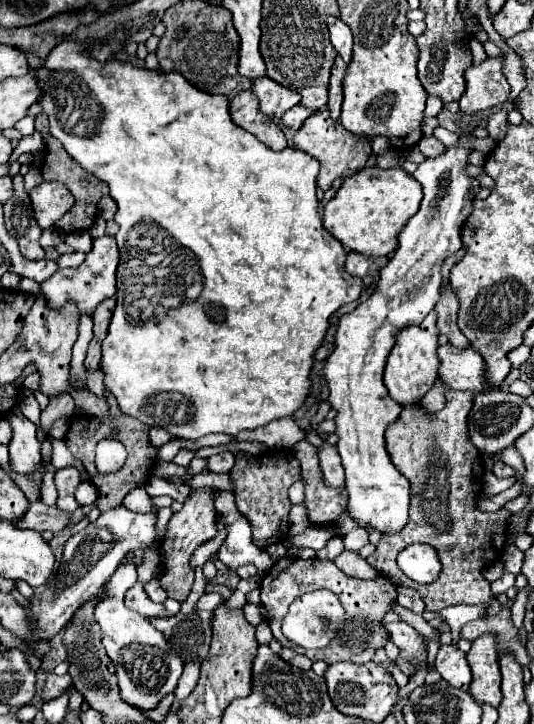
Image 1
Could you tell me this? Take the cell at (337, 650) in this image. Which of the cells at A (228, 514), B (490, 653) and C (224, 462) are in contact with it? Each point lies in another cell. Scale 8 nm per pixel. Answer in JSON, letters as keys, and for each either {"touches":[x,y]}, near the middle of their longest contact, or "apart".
{"A":{"touches":[269,569]},"B":"apart","C":"apart"}

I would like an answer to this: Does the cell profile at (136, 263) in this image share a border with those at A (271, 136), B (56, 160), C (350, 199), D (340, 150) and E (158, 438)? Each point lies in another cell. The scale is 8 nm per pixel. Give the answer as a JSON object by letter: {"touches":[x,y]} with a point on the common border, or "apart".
{"A":{"touches":[250,132]},"B":{"touches":[84,168]},"C":{"touches":[330,232]},"D":{"touches":[315,158]},"E":{"touches":[165,430]}}

